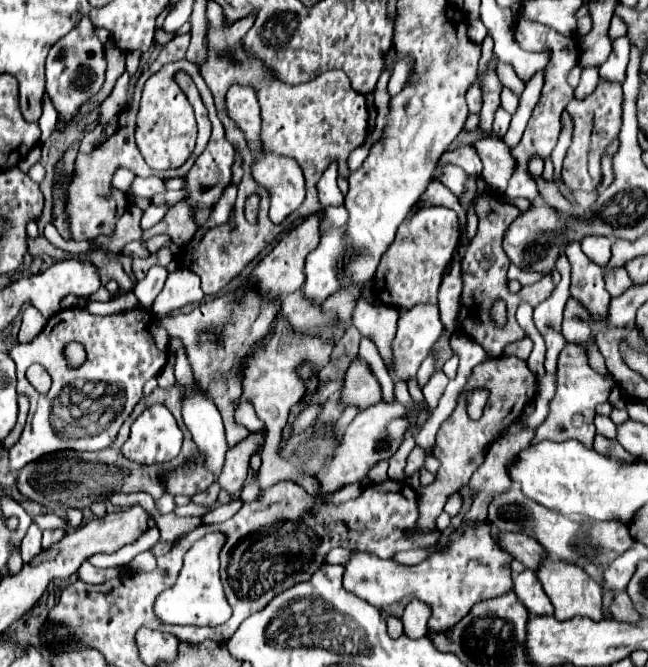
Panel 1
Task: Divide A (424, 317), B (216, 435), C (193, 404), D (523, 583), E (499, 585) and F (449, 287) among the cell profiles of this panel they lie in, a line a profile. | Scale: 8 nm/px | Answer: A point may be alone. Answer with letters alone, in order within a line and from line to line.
A
B C
D
E
F

